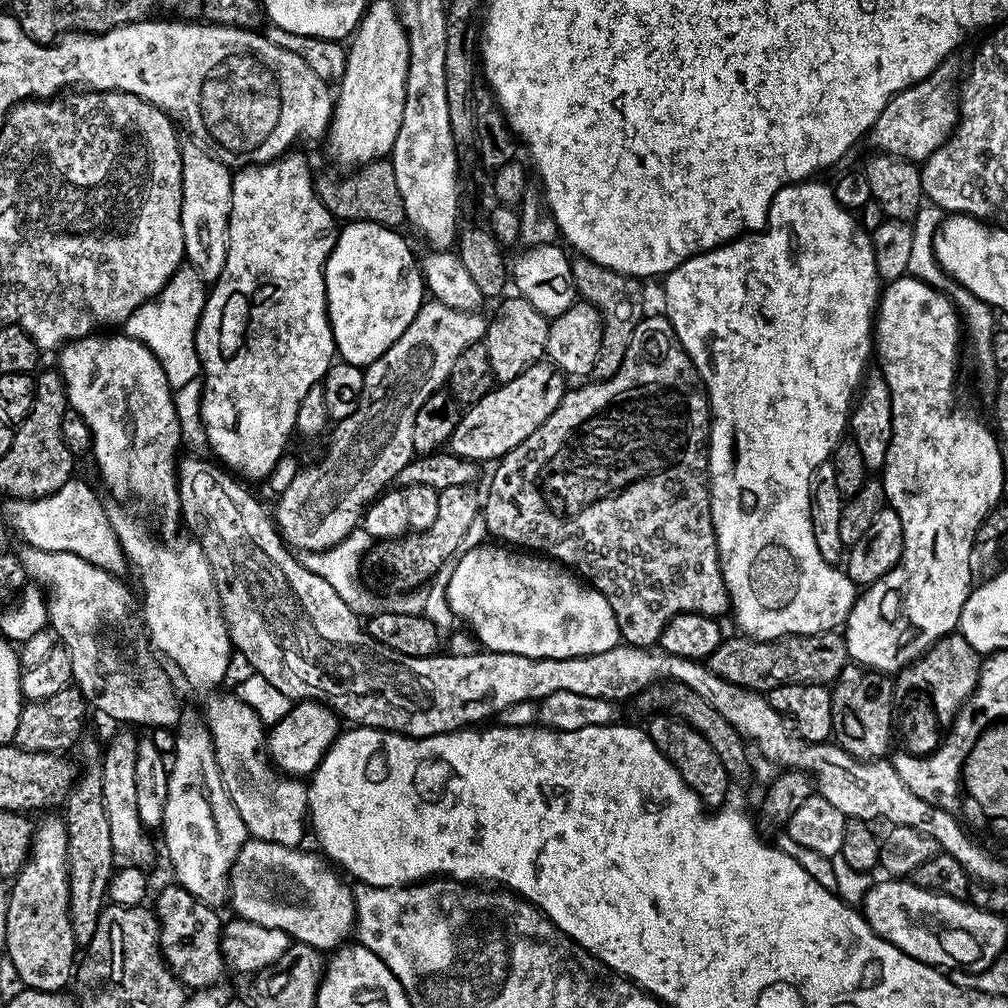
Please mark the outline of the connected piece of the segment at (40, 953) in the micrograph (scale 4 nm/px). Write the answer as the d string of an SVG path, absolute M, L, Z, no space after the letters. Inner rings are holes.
M59 815L45 816L48 817L41 824L35 825L28 861L16 873L10 884L6 910L6 946L3 951L7 960L14 962L14 970L18 970L18 978L26 988L64 992L67 984L69 987L73 983L74 969L78 963L78 945L68 913L68 835Z

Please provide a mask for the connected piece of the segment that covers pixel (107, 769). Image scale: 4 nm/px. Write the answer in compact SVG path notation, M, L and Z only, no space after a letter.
M124 730L103 749L102 802L106 802L106 819L110 822L110 842L121 861L129 865L147 866L152 860L152 840L138 818L138 786L134 786L134 766L138 762L138 736L135 731Z

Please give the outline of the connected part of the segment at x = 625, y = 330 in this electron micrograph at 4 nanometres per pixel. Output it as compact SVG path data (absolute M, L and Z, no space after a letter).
M579 254L573 255L571 261L579 299L593 304L602 322L602 346L598 350L592 372L597 381L609 380L622 366L622 358L626 358L626 346L630 346L630 338L634 338L634 326L638 326L638 322L646 315L641 281L635 276L610 270Z

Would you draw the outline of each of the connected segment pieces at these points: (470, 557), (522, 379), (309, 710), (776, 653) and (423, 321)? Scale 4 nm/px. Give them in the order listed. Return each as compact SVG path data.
M496 542L480 543L476 549L456 560L447 600L454 616L469 624L467 627L471 635L489 652L522 654L535 660L574 658L602 654L602 650L610 650L621 643L614 610L610 610L610 602L606 602L601 592L581 579L575 571L543 554L501 546Z
M541 362L531 364L518 378L508 384L493 387L478 402L467 405L461 411L458 426L454 426L454 434L448 439L447 451L456 456L467 456L469 460L483 462L483 460L499 461L514 446L526 442L554 410L562 402L566 391L566 377L555 364Z
M302 700L293 703L285 716L271 725L266 736L266 752L281 773L292 778L308 778L316 771L321 758L328 753L328 747L336 741L341 731L341 717L328 705L315 700Z
M839 631L809 636L783 636L777 640L753 640L743 634L721 639L718 650L706 661L709 670L728 684L748 692L767 694L783 684L831 685L850 663L848 647Z
M429 299L420 305L414 322L410 322L402 338L398 338L386 354L364 368L362 402L358 402L358 410L354 410L350 418L335 421L324 457L313 468L301 467L290 486L278 494L277 500L280 501L276 504L276 512L274 510L274 523L281 541L289 549L300 554L326 551L342 543L352 531L361 527L365 508L414 459L414 417L418 415L418 410L422 410L422 402L426 402L432 392L441 391L447 385L450 370L454 370L454 362L458 362L458 354L462 354L466 346L483 341L488 320L480 315L479 311L454 310L442 302Z

